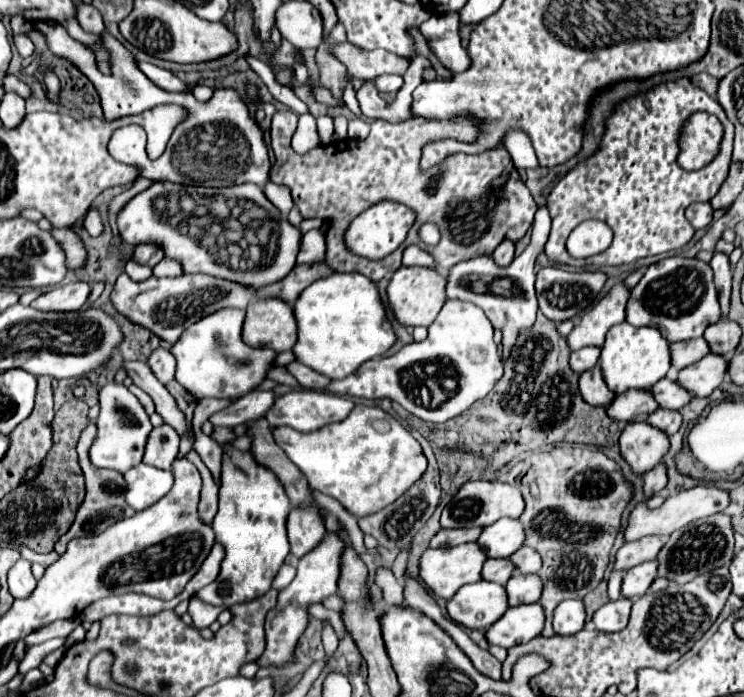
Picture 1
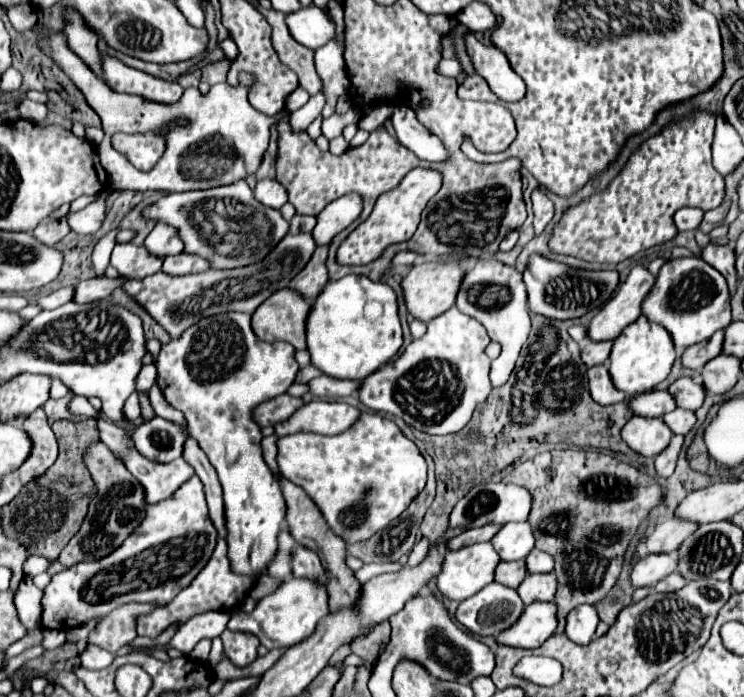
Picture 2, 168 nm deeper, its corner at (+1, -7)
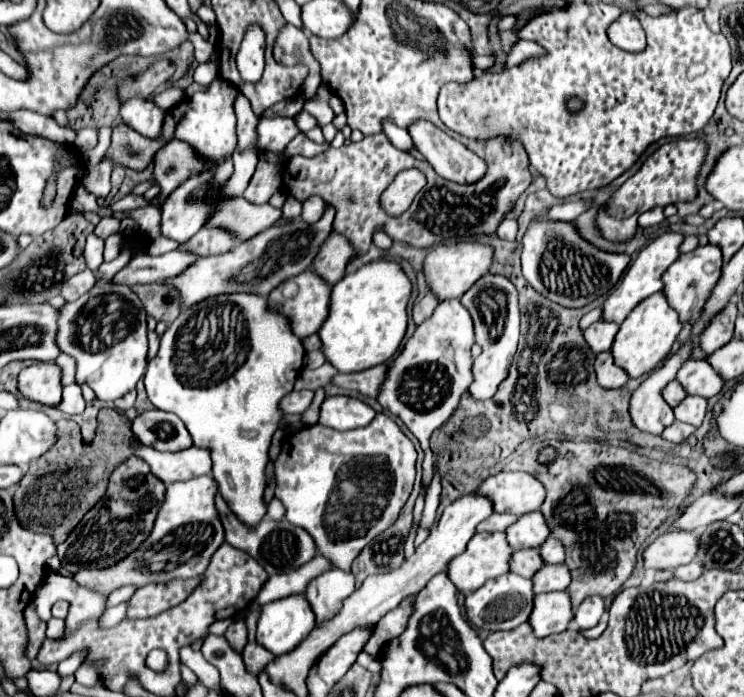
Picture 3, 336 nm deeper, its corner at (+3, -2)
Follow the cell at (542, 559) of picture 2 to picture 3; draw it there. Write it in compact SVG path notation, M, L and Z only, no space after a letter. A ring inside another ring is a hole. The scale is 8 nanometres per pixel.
M548 537L540 545L540 557L544 563L564 563L564 547L560 545L560 541Z

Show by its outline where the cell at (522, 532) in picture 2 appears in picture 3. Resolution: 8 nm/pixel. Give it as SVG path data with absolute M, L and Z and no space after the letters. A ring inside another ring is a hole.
M532 511L532 513L522 515L516 523L512 523L506 529L508 545L514 551L516 549L540 547L540 543L544 543L546 537L548 537L548 527L546 527L544 517L540 515L540 511Z

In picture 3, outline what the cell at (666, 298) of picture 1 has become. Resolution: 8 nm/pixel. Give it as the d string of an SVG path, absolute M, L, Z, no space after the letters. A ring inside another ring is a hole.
M716 245L696 247L694 251L680 255L672 263L672 267L668 267L668 271L662 275L664 283L662 293L668 299L668 305L678 313L682 325L686 323L694 325L702 317L704 305L712 295L712 287L716 287L716 281L720 281L720 277L722 277L722 255Z

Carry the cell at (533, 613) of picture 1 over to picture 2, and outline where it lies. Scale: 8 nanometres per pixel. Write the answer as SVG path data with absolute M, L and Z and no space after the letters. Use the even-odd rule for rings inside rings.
M534 602L526 606L514 628L502 632L496 642L514 648L538 648L546 638L554 634L558 626L554 602Z

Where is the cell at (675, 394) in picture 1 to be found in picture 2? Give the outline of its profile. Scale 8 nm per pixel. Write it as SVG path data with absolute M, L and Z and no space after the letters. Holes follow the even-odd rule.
M678 378L670 388L670 394L676 398L680 408L686 410L698 410L706 398L706 390L702 384L698 384L692 378Z

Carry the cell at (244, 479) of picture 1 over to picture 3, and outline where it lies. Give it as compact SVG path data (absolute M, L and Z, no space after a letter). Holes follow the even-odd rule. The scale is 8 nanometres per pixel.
M220 295L212 299L212 303L204 301L178 315L178 319L162 335L158 355L148 363L148 371L144 375L144 385L152 405L162 411L176 413L184 421L188 433L192 435L194 445L210 451L214 463L212 473L218 483L218 489L232 513L248 527L256 527L268 511L268 505L264 501L266 465L270 439L282 419L282 413L278 411L278 401L284 397L284 393L292 391L296 375L302 369L302 359L302 341L290 331L288 321L282 315L266 309L266 297ZM204 317L208 317L210 323L222 325L222 331L230 329L224 327L224 323L232 323L232 335L222 333L222 345L212 345L210 349L200 351L194 347L194 339L202 329ZM226 349L232 349L232 361L226 359Z

